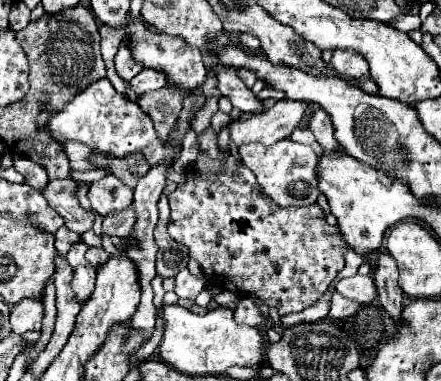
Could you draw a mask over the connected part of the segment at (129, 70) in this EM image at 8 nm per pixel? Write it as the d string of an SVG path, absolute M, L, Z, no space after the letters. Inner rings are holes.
M126 42L120 44L118 54L116 54L116 58L114 58L114 64L116 64L116 74L118 74L122 80L126 80L126 82L130 82L130 80L142 70L142 66L132 60L132 54L130 54Z

